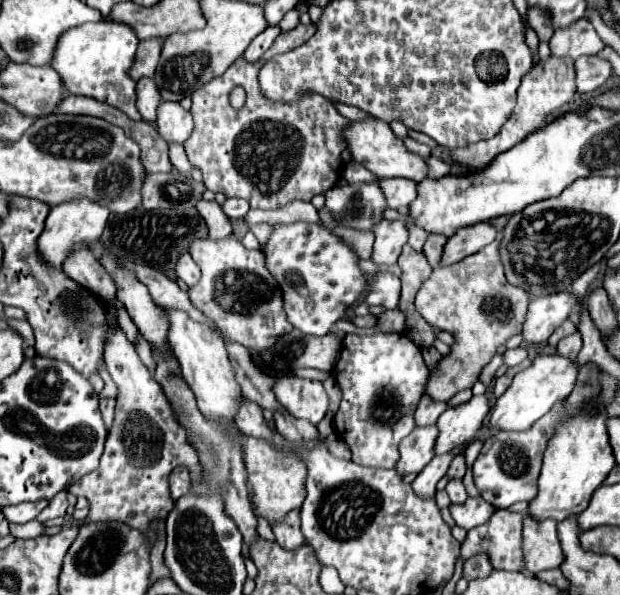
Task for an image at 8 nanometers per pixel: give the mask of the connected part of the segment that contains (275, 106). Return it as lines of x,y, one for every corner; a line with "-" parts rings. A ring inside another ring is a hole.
299,23
293,31
281,33
275,45
259,61
255,63
249,63
245,59
235,61
235,65
231,65
231,69
227,69
223,77
215,77
215,81
211,81
209,85
203,85
203,89
199,89
191,97
193,99
191,115
195,121
195,129
191,137
183,143
183,147
191,165
203,173
205,187
211,189
213,193
221,191
225,193
225,197
247,199
253,209
281,209
295,199
311,201
315,195
331,189
341,177
341,151
345,149
345,145
343,141
339,141
339,129
343,129
343,125
347,125
349,119
341,117
333,109
333,103
321,97
319,93
307,93
307,95
301,95
297,101
279,103
279,101
267,99
259,87
261,67
273,55
281,55
303,45
313,33
315,33
313,23
311,25
-
235,87
243,87
247,93
247,101
241,109
235,109
229,103
229,95

